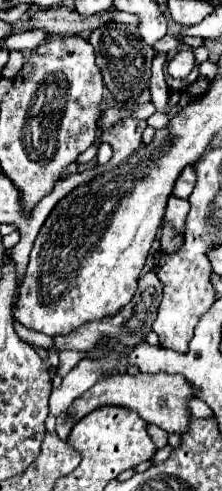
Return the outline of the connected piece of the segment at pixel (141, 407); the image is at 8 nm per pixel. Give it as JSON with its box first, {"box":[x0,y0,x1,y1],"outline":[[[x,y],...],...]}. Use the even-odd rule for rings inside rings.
{"box":[57,372,193,440],"outline":[[[159,372],[159,374],[137,374],[137,376],[129,376],[129,374],[107,376],[107,378],[99,380],[93,388],[89,388],[83,396],[75,398],[75,404],[71,404],[71,408],[67,408],[67,412],[63,412],[63,416],[59,416],[57,434],[61,440],[67,440],[71,428],[79,420],[83,420],[87,414],[91,414],[91,410],[97,410],[103,406],[121,406],[121,408],[133,410],[145,422],[157,424],[165,432],[183,434],[187,430],[187,422],[191,418],[191,414],[185,408],[185,400],[191,396],[193,396],[191,384],[187,384],[187,380],[179,374]]]}

